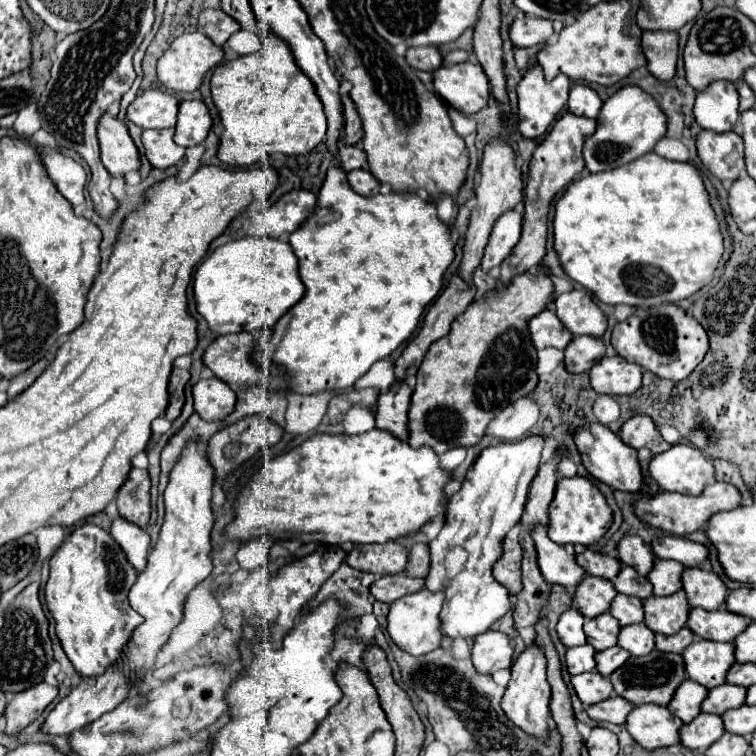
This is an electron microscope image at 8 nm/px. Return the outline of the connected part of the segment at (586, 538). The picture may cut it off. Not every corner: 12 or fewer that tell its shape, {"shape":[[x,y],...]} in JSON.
{"shape":[[584,476],[560,478],[548,536],[598,544],[614,516]]}

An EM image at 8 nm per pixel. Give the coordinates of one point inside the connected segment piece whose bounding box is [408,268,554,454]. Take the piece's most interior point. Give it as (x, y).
(486, 361)

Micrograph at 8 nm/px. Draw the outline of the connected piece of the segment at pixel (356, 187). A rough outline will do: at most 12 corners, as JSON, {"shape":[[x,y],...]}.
{"shape":[[368,170],[348,172],[350,188],[360,196],[376,196],[380,182]]}

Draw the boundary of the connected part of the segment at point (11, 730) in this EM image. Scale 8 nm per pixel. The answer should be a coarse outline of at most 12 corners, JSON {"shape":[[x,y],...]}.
{"shape":[[48,682],[16,694],[6,706],[6,734],[18,734],[58,696]]}

